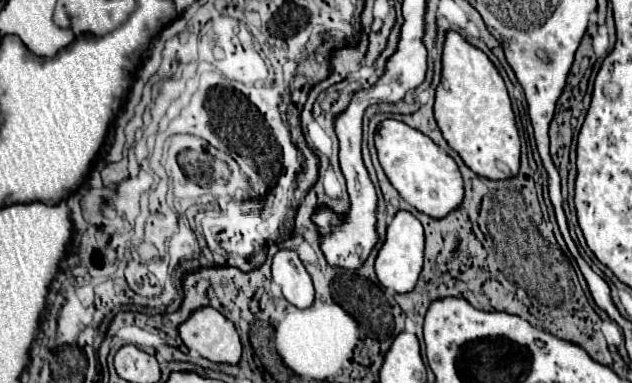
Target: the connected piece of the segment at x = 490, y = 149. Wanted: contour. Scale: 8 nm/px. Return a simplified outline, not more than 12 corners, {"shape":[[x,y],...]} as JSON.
{"shape":[[447,31],[435,121],[477,175],[519,171],[503,77]]}

